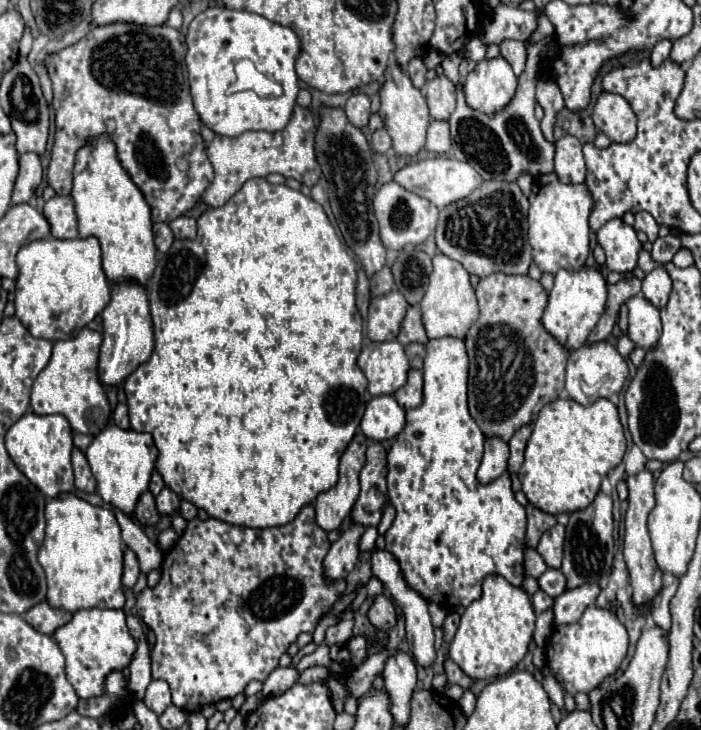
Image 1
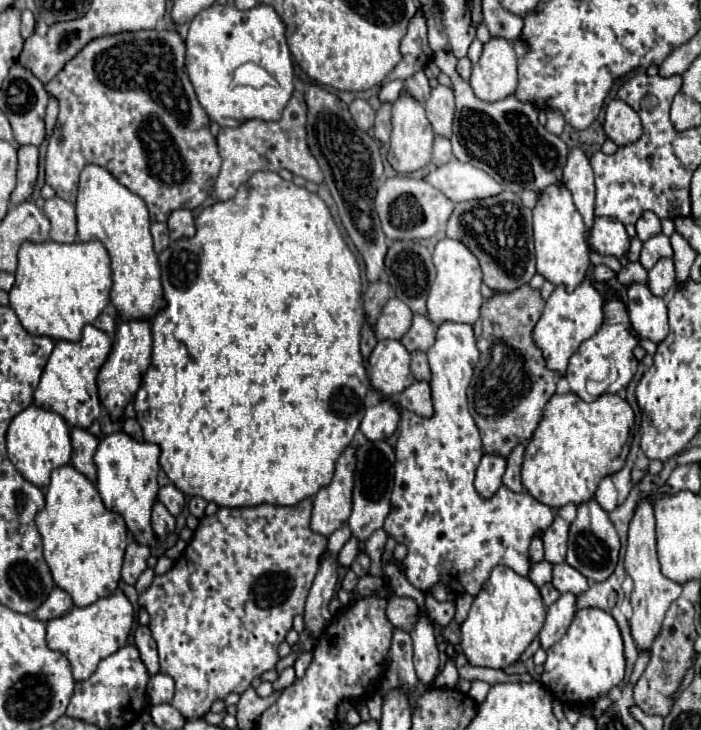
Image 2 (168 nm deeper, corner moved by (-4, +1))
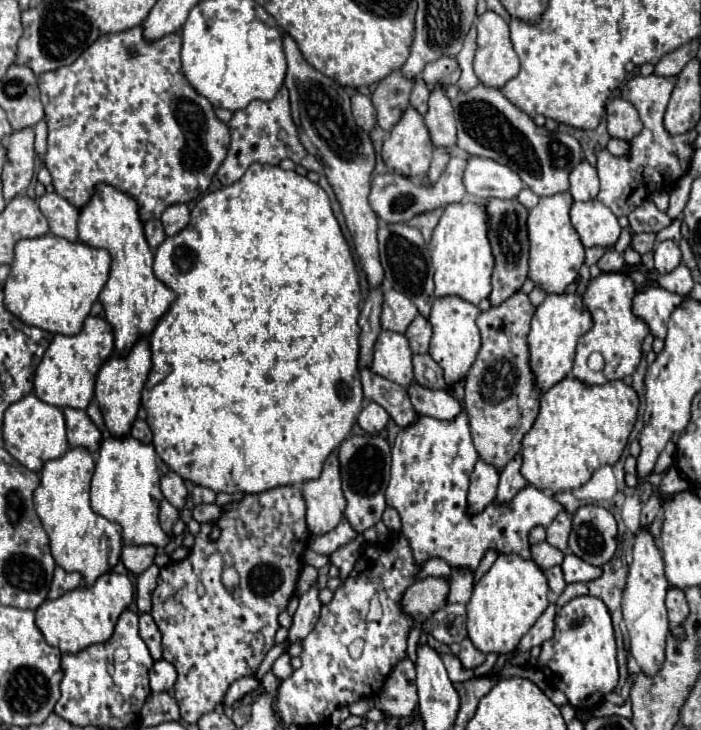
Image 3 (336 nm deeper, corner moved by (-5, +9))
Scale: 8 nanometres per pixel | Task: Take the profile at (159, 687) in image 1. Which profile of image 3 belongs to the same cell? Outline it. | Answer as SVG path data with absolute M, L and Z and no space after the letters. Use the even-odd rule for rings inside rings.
M159 659L153 663L153 667L149 671L149 679L151 679L151 691L155 691L155 693L169 691L169 689L173 689L173 685L177 681L177 671L169 661Z

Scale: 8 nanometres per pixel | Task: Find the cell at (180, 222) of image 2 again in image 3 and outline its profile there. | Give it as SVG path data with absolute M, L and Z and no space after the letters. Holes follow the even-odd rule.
M177 203L177 205L171 205L163 211L161 215L161 223L165 227L165 233L171 237L171 235L177 235L183 227L187 227L189 223L189 209L187 205L183 203Z

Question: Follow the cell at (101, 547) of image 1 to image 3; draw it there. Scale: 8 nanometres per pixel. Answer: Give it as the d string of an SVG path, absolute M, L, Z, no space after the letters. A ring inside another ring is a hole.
M73 447L63 457L47 461L43 465L41 483L35 489L35 511L51 539L51 553L53 553L55 563L59 567L63 567L65 571L79 571L85 577L85 585L93 583L99 575L113 569L117 565L121 549L123 549L121 527L117 523L111 523L105 517L97 515L89 505L89 483L93 477L93 467L95 467L93 455L85 447Z

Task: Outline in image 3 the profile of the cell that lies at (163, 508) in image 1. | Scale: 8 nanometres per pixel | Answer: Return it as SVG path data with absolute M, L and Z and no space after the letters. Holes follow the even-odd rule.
M169 471L165 477L161 477L161 491L163 497L177 509L181 509L187 501L187 487L175 471Z

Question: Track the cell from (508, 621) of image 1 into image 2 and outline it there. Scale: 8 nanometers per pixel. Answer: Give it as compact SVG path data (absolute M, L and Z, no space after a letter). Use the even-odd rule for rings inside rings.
M494 567L490 579L484 583L482 591L476 595L466 621L462 623L460 647L468 663L476 667L506 669L516 663L532 639L540 633L546 619L546 607L542 603L538 587L516 575L510 567Z

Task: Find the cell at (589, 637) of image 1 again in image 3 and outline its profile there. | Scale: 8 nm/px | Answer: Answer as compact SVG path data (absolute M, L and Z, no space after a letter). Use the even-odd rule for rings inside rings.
M591 595L571 599L555 615L555 635L541 645L537 669L553 689L565 693L577 711L593 711L607 693L617 687L617 647L613 637L611 615L605 603Z

